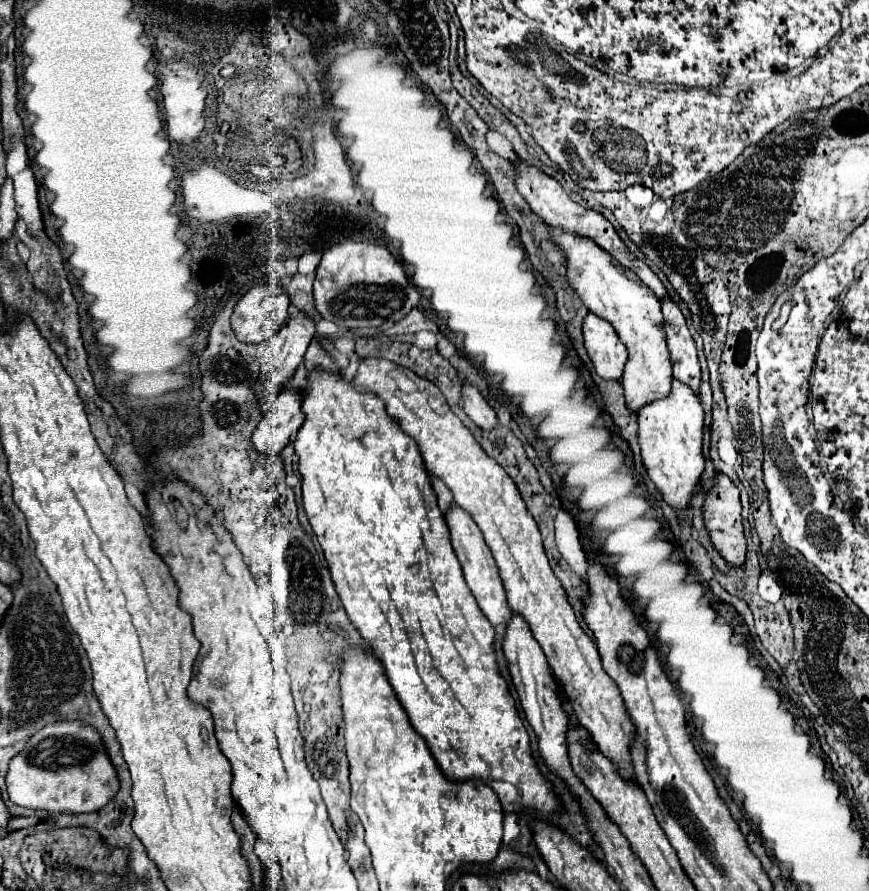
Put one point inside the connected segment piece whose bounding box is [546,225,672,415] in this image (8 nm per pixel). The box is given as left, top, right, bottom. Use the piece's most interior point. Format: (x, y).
(613, 293)

